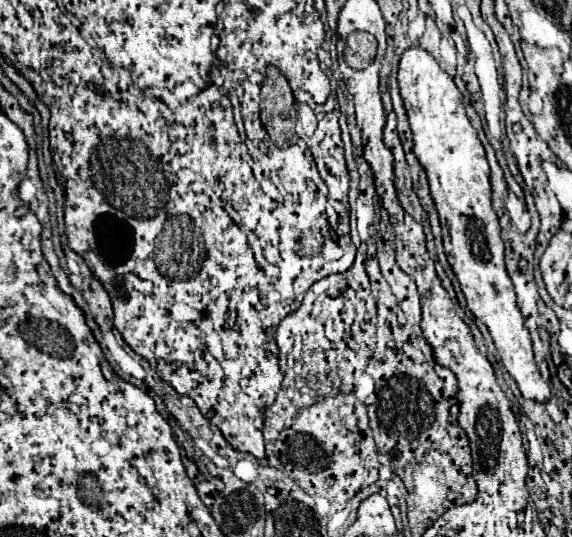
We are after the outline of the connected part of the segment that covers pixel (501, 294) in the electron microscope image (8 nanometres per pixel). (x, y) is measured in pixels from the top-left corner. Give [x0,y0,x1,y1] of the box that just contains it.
[398,48,550,404]

